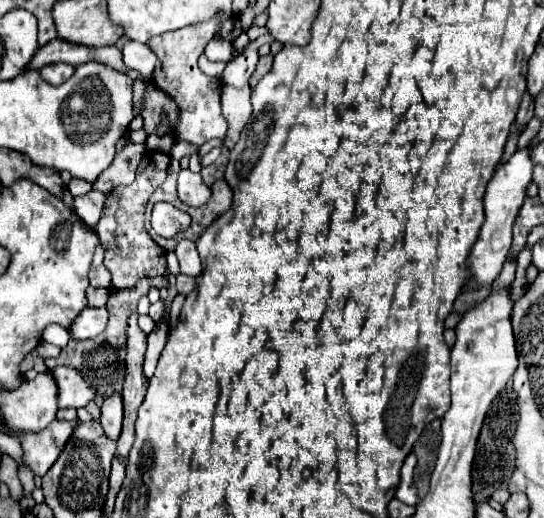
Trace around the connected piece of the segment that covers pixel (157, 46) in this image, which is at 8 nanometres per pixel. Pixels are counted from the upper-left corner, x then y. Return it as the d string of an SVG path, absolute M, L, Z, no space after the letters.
M205 21L197 23L179 31L163 33L161 37L153 37L147 41L149 49L157 55L157 67L153 73L153 85L157 89L165 91L181 109L179 123L175 127L177 139L193 143L193 145L203 145L209 139L225 139L227 131L227 121L221 115L221 83L217 77L207 77L199 67L197 59L203 53L205 45L215 37L217 33L217 21Z

